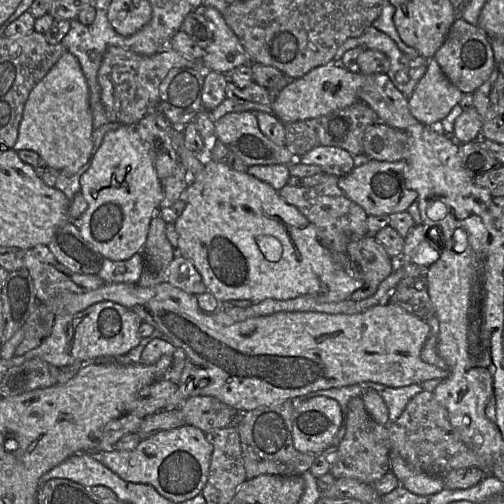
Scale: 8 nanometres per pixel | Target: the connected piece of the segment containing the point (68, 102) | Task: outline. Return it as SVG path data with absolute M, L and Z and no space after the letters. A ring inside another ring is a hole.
M69 51L31 90L25 103L13 150L35 151L49 167L77 172L94 154L93 117L86 77L78 59Z

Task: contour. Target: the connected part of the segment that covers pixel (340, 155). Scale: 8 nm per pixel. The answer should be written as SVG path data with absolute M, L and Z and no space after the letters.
M319 146L296 158L306 165L318 165L325 174L337 177L348 174L355 166L353 155L345 149L333 146Z

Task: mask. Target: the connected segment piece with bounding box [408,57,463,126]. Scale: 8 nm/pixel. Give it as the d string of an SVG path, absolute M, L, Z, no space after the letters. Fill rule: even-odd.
M432 57L427 59L427 70L408 98L408 105L419 122L425 126L439 126L462 96L463 93L449 81Z

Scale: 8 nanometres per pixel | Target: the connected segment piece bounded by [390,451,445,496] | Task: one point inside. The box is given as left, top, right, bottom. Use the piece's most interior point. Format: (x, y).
(419, 483)

